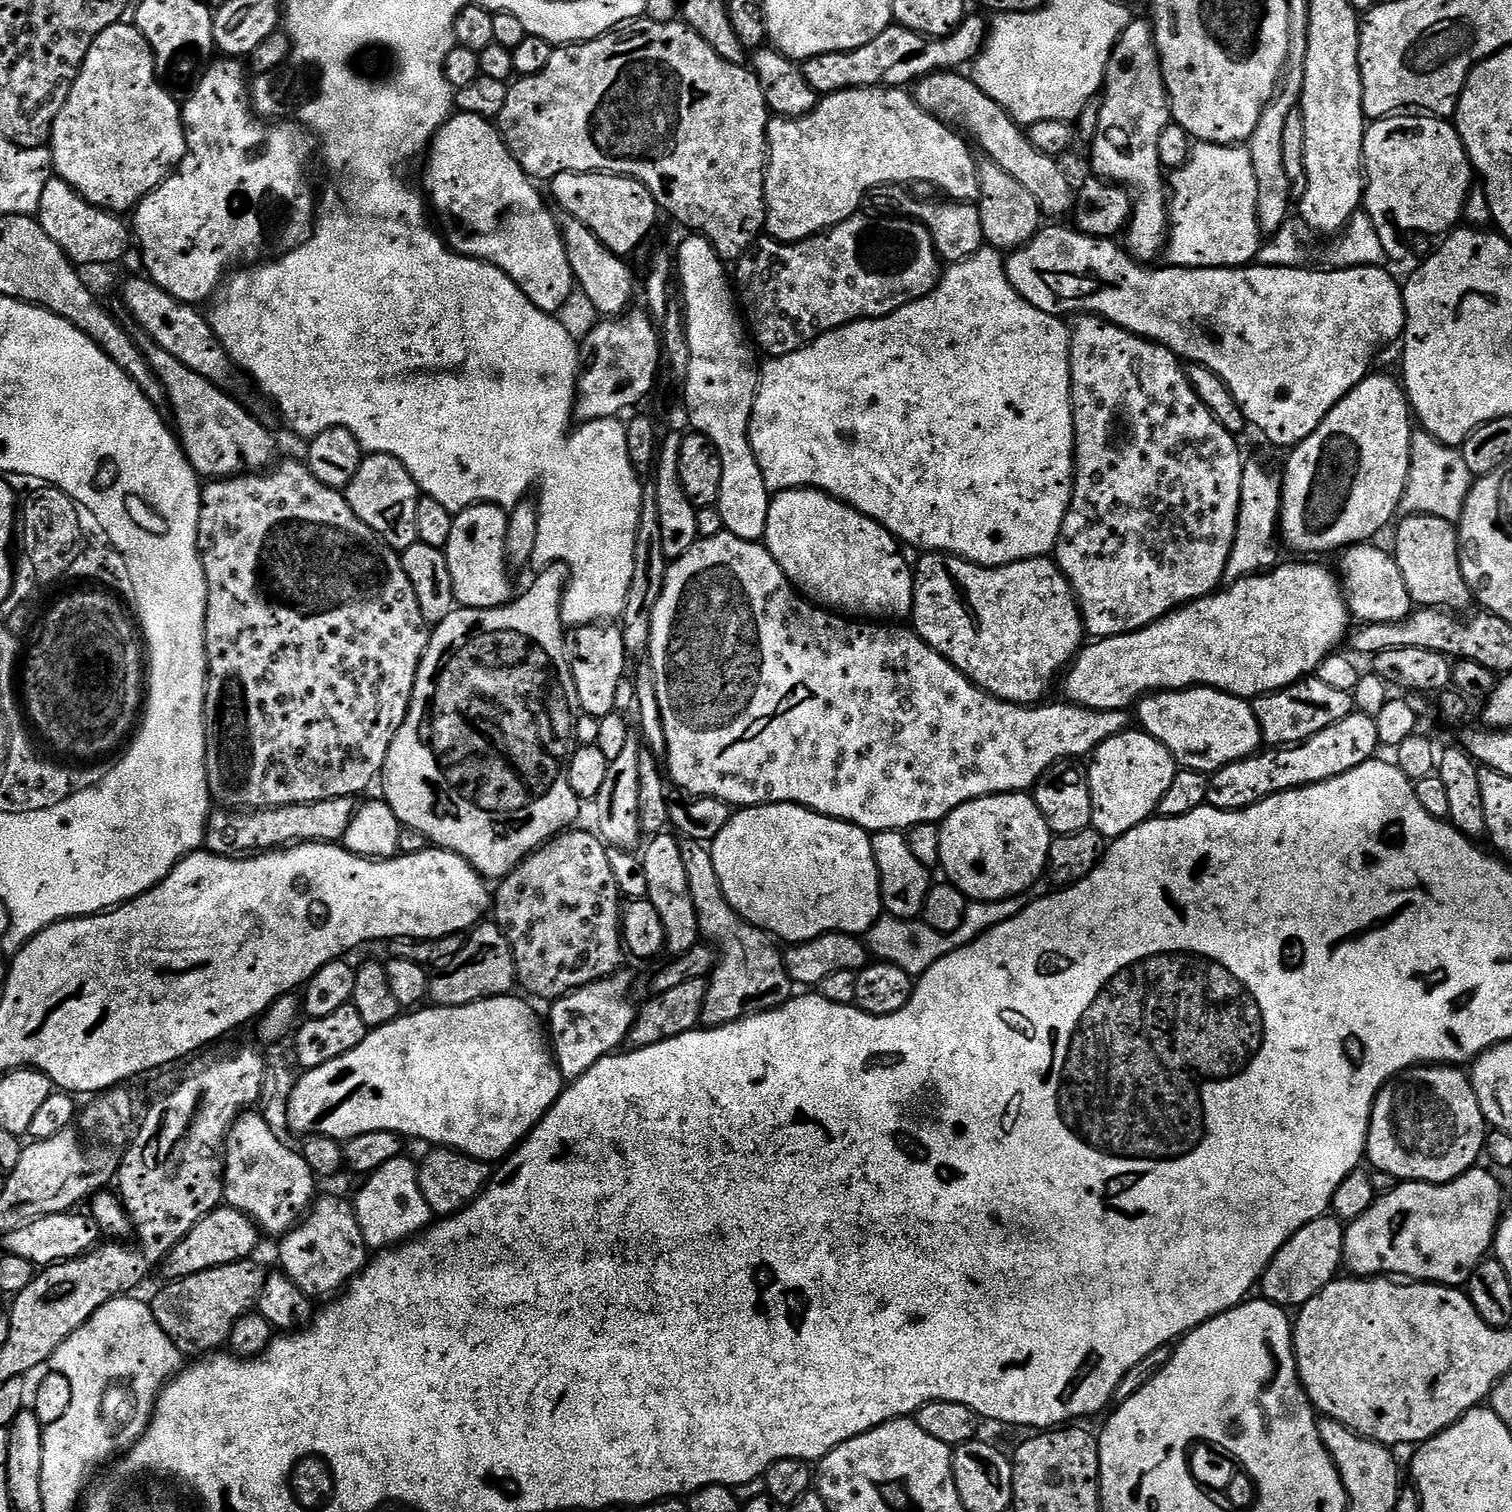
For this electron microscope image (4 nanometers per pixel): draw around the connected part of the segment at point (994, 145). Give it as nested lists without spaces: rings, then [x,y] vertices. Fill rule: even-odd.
[[[956,70],[932,72],[921,80],[915,81],[914,99],[917,106],[924,112],[929,112],[936,120],[941,120],[945,126],[951,126],[970,137],[971,143],[984,151],[987,159],[994,161],[1014,182],[1018,182],[1038,202],[1041,213],[1048,216],[1067,217],[1072,210],[1074,199],[1073,185],[1068,185],[1068,176],[1060,169],[1061,161],[1055,156],[1047,156],[1028,141],[1028,133],[994,98],[990,98],[977,86],[975,80]]]

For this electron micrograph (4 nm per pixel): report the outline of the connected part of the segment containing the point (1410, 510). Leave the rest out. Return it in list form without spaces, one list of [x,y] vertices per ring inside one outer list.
[[[1413,431],[1412,465],[1400,503],[1400,512],[1404,516],[1433,516],[1453,522],[1459,521],[1473,483],[1474,477],[1466,466],[1463,451],[1441,444],[1426,431]]]

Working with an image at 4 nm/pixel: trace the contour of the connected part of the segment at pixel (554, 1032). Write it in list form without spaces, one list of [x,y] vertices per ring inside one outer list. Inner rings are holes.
[[[621,970],[614,976],[596,980],[581,988],[575,988],[558,1000],[551,1001],[546,1016],[546,1032],[560,1075],[571,1082],[579,1078],[594,1062],[603,1056],[613,1055],[620,1043],[629,1039],[632,1026],[636,1023],[637,1009],[628,1005],[628,976]]]

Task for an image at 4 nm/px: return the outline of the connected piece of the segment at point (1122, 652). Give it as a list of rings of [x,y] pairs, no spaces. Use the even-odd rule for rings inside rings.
[[[1281,562],[1270,572],[1247,576],[1201,600],[1176,609],[1169,616],[1130,634],[1105,636],[1081,647],[1067,669],[1064,692],[1069,701],[1095,712],[1122,712],[1141,698],[1165,690],[1217,688],[1231,696],[1255,698],[1281,692],[1311,677],[1327,656],[1333,655],[1350,632],[1346,593],[1337,573],[1320,564]]]

